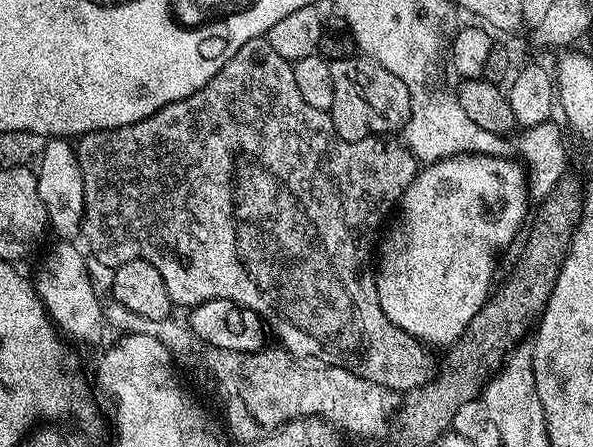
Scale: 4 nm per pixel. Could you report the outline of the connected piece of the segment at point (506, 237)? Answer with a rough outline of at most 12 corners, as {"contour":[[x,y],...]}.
{"contour":[[501,154],[424,165],[379,244],[377,301],[448,346],[530,215]]}

